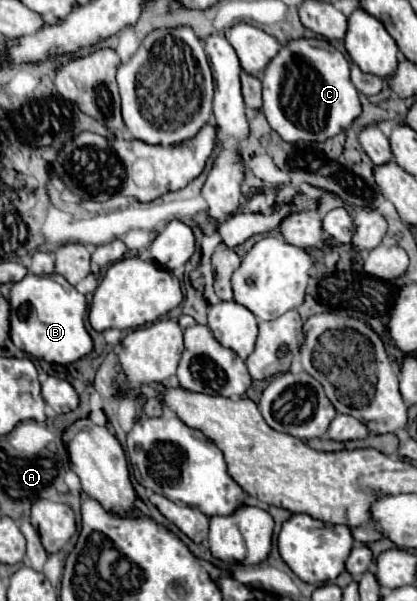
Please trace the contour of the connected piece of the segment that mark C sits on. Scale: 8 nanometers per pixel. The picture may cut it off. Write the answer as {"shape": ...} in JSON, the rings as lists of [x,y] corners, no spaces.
{"shape":[[[327,39],[287,41],[267,63],[261,79],[263,113],[269,125],[289,143],[325,141],[347,129],[361,115],[359,93],[349,75],[349,61]]]}

